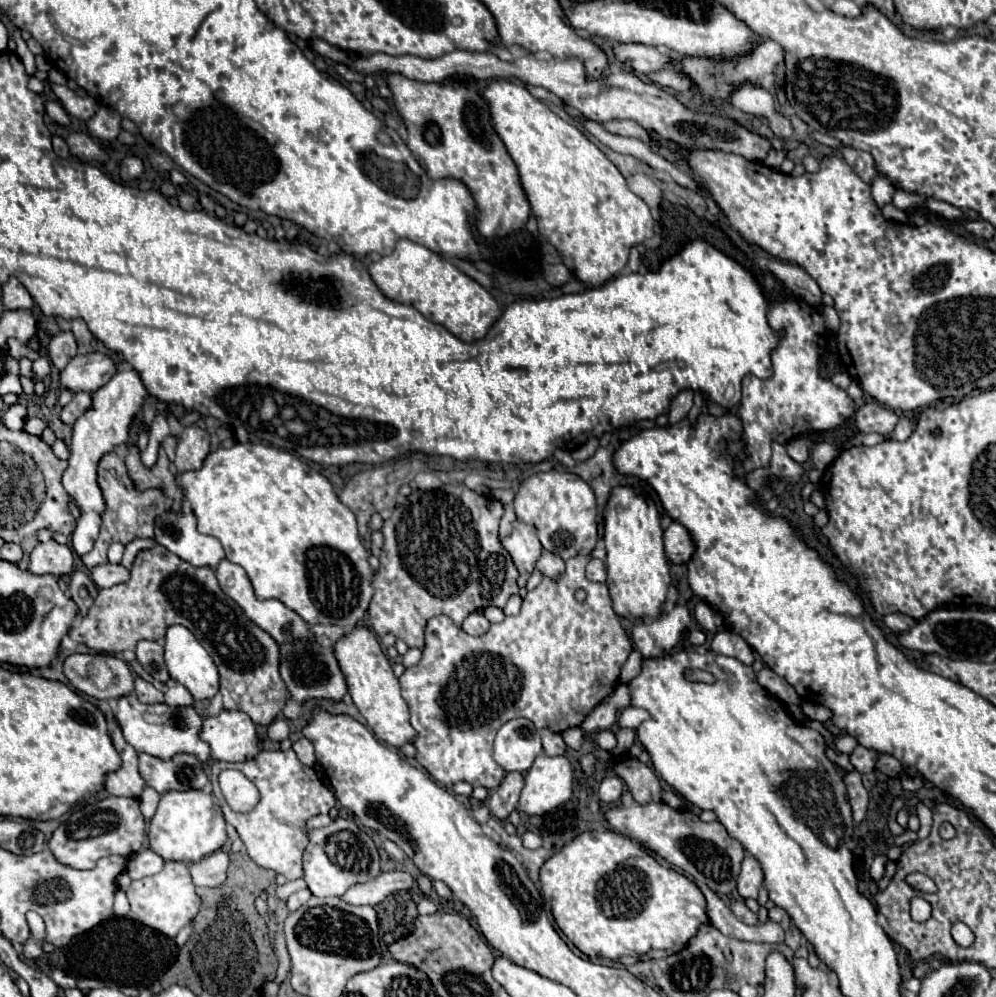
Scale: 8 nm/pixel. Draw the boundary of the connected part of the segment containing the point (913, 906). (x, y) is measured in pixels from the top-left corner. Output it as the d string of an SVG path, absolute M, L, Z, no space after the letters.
M922 897L910 899L910 915L912 915L914 921L924 923L924 921L930 919L930 913L932 913L932 907L930 907L930 903L926 899L922 899Z

